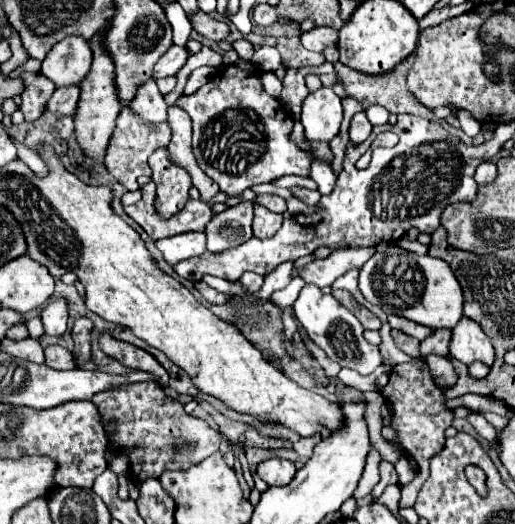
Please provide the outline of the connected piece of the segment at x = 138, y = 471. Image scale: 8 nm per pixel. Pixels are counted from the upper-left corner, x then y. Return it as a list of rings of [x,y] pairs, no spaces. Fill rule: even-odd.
[[[136,382],[127,384],[117,390],[101,392],[93,396],[93,404],[99,408],[101,422],[107,426],[107,422],[115,422],[115,434],[111,434],[111,442],[117,446],[115,452],[125,452],[129,458],[129,480],[133,482],[145,482],[147,478],[159,478],[167,470],[187,470],[187,466],[199,464],[209,454],[217,452],[221,446],[221,434],[213,430],[207,422],[193,418],[187,414],[179,400],[169,398],[163,388],[157,382]]]

